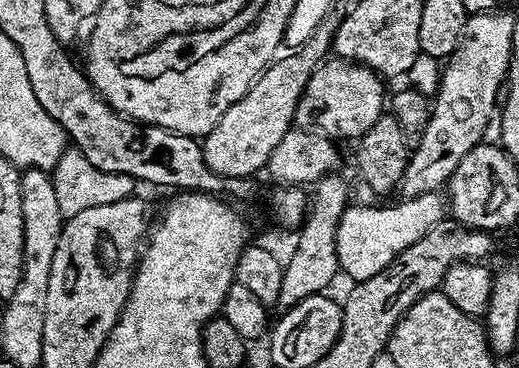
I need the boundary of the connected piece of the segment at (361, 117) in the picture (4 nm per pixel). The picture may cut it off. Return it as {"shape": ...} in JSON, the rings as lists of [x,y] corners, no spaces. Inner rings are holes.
{"shape":[[[326,57],[311,76],[311,80],[307,80],[303,96],[299,96],[299,104],[295,108],[293,117],[294,123],[301,128],[320,130],[334,140],[342,140],[341,138],[360,140],[367,132],[367,128],[371,128],[371,124],[375,124],[375,120],[379,120],[381,115],[386,113],[387,90],[385,94],[384,85],[386,86],[386,83],[381,75],[375,73],[370,66],[363,66],[360,62],[350,62],[347,58]]]}

